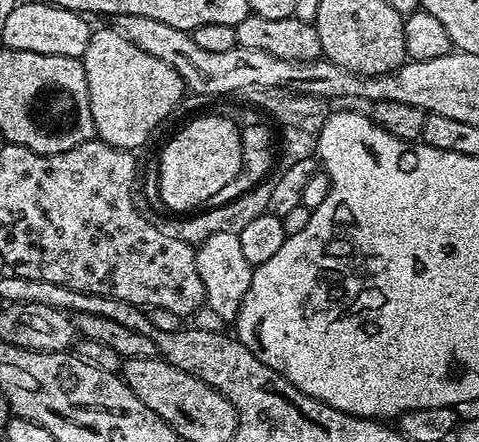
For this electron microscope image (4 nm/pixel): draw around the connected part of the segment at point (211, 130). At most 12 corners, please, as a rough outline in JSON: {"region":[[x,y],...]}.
{"region":[[193,118],[161,150],[161,202],[196,211],[239,176],[238,123]]}

